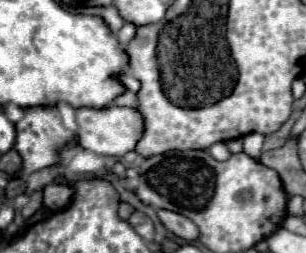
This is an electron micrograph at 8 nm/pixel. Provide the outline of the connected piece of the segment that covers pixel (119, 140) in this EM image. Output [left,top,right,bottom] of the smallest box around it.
[77,105,145,157]

